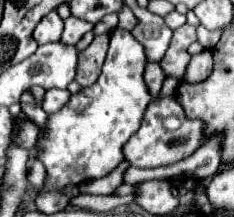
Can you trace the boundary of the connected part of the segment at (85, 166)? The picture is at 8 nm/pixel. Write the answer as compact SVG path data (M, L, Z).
M116 28L110 32L110 50L108 50L106 62L102 66L100 78L92 86L82 88L78 94L72 94L70 102L60 112L48 116L46 138L40 142L40 160L48 172L46 190L50 190L50 186L64 188L66 184L82 184L86 180L102 178L124 160L122 146L140 128L140 122L144 118L144 110L152 102L152 96L150 96L146 82L144 82L146 62L148 60L146 60L144 46L132 36L130 30Z

